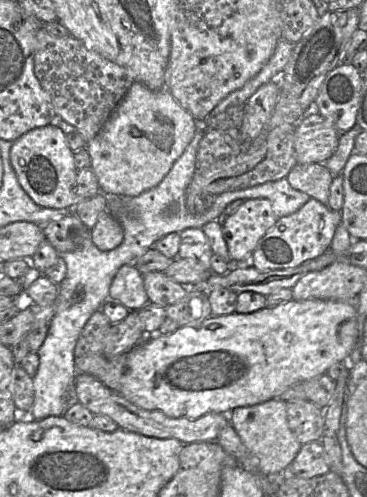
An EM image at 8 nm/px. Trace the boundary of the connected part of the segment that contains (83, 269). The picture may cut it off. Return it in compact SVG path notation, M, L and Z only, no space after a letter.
M196 120L196 131L191 142L186 147L183 154L174 162L170 171L166 174L163 180L150 190L143 192L135 197L122 197L123 208L113 209L112 214L121 224L124 237L121 244L110 250L101 251L92 242L91 237L86 237L81 248L71 252L59 253L59 256L65 261L67 266L67 274L59 283L59 294L55 301L57 312L48 325L47 336L37 352L39 357L39 367L37 373L33 377L34 385L34 402L28 413L19 413L21 415L29 415L32 419L42 420L50 416L63 416L67 409L74 403L78 402L75 389L75 378L78 370L74 361L74 349L81 334L81 331L92 314L101 309L102 305L109 299L109 288L111 282L119 268L125 264L134 264L149 248L153 247L155 242L169 233L180 233L188 228L200 228L217 218L223 213L224 209L233 201L238 199L254 199L266 198L271 202L274 215L277 218L290 215L299 210L311 197L299 190L291 187L286 177L277 181L265 182L250 188L229 191L217 195L213 205L208 208L203 214L191 214L186 207L186 190L191 183L191 180L196 169L196 157L198 146L208 131L206 121Z

